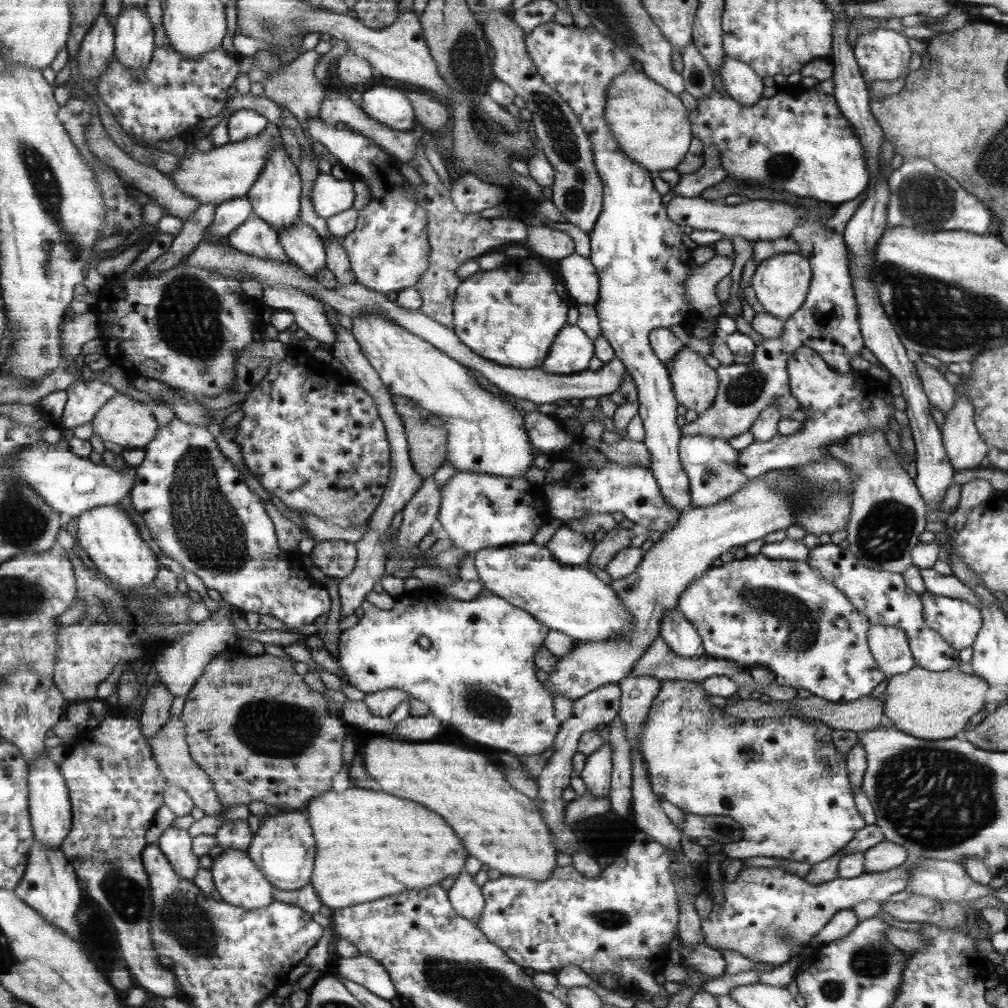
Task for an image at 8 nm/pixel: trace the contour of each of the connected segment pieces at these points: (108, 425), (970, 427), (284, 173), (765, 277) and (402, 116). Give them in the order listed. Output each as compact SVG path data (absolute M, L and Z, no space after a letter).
M119 393L102 408L93 421L96 436L103 441L115 442L124 450L144 449L157 438L161 426L150 408Z
M964 391L956 393L956 403L948 415L941 429L943 437L943 445L950 465L954 467L956 474L963 471L978 469L981 462L986 456L991 455L989 446L982 441L978 430L974 423L974 405L968 401L968 397L964 397Z
M276 147L269 152L265 168L253 188L250 188L247 198L252 203L253 215L265 220L268 224L276 227L278 232L281 232L283 228L293 226L294 216L300 210L300 196L303 191L304 184L300 182L300 174L298 174L296 166L292 164L288 152L284 147Z
M795 252L776 254L762 261L756 267L751 283L754 294L767 313L785 321L805 303L812 280L812 263L807 257Z
M376 86L363 92L361 108L370 118L392 130L411 131L417 119L412 105L404 90Z

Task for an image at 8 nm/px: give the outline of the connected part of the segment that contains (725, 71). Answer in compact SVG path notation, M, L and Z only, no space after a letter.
M724 55L719 66L719 77L725 92L740 104L751 105L763 97L764 84L760 74L744 61Z

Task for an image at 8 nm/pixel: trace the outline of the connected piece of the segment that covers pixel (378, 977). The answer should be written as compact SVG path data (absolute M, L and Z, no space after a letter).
M369 956L342 957L332 970L338 976L352 980L381 999L391 1001L398 996L386 969Z

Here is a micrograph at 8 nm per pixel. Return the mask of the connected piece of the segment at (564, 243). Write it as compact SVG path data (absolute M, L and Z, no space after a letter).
M526 222L525 242L521 245L528 244L534 250L537 258L550 260L560 260L576 252L575 241L572 238L557 229L541 226L530 225Z

